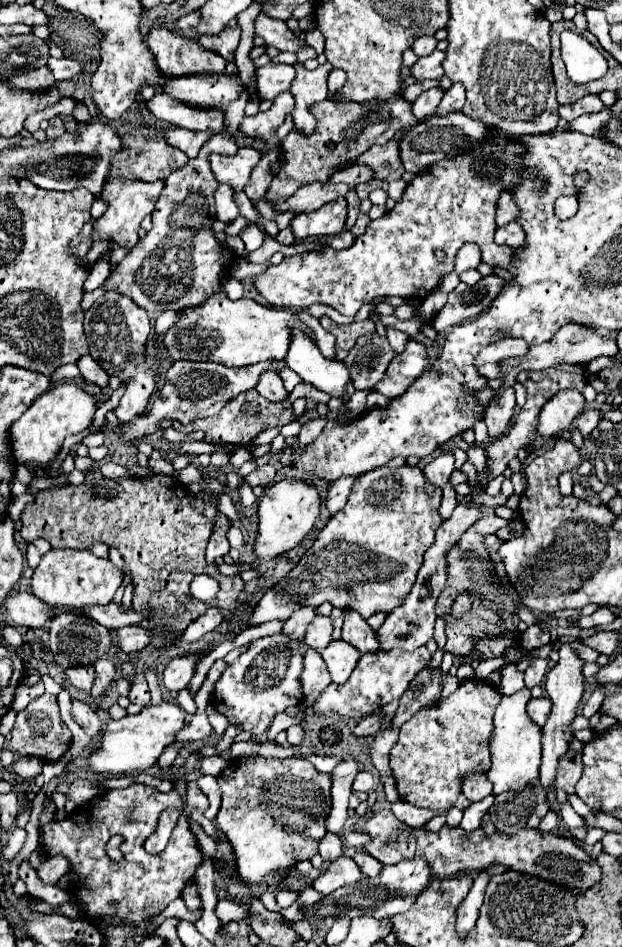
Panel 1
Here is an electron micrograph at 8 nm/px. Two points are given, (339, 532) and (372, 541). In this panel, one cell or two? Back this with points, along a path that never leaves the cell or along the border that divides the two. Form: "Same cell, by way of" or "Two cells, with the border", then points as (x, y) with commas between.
Same cell, by way of (358, 533)

